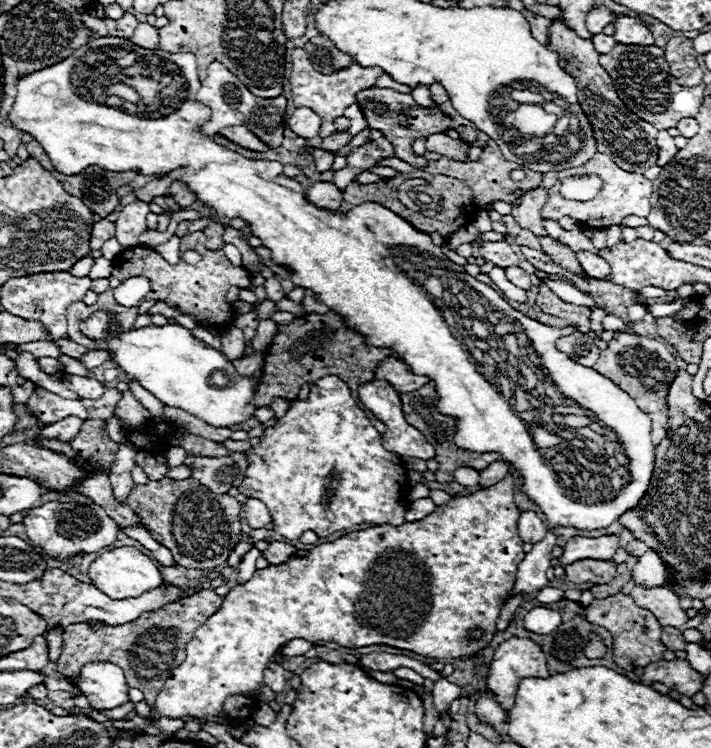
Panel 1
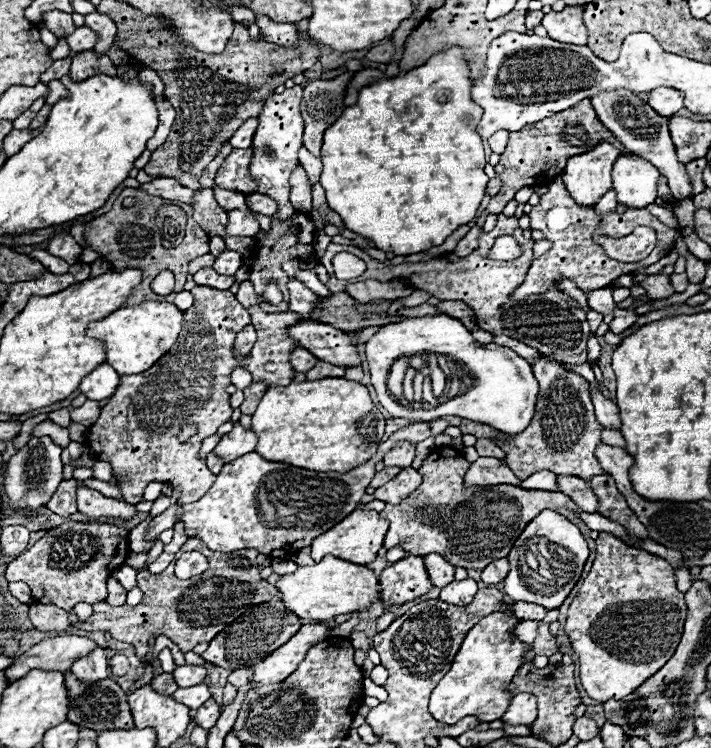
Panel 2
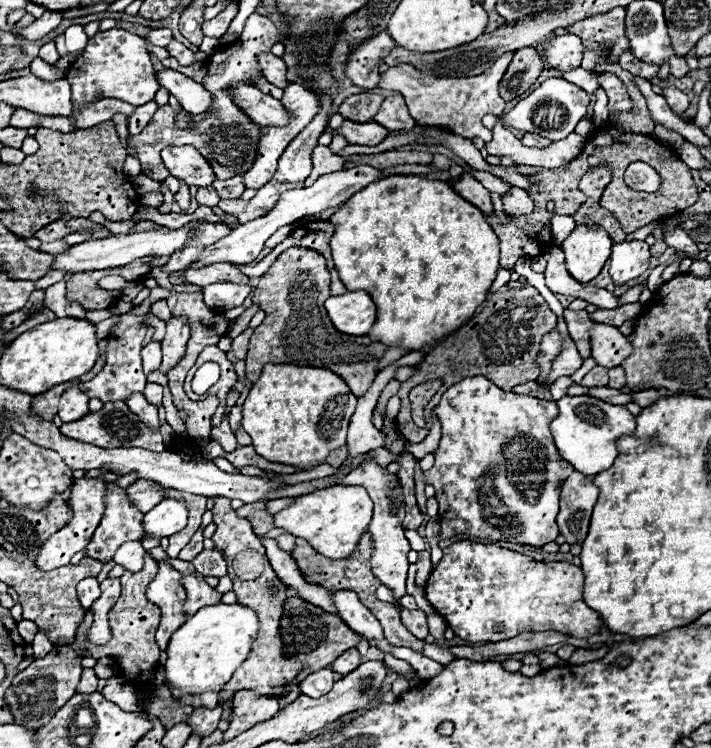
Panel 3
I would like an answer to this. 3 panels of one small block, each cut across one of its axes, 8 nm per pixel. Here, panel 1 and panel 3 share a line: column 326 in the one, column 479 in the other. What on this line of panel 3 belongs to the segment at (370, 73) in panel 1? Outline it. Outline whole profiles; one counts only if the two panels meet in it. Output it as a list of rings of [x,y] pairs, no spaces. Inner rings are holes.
[[[514,52],[502,54],[492,68],[486,72],[472,76],[472,78],[432,78],[428,74],[418,72],[410,64],[400,64],[390,68],[388,72],[380,74],[380,88],[386,90],[396,90],[404,96],[406,106],[410,110],[410,116],[414,120],[434,120],[440,126],[446,126],[448,130],[456,132],[458,136],[464,138],[482,138],[484,142],[492,140],[492,132],[482,126],[482,116],[484,114],[494,114],[500,116],[504,112],[504,100],[498,94],[498,84],[512,60]]]

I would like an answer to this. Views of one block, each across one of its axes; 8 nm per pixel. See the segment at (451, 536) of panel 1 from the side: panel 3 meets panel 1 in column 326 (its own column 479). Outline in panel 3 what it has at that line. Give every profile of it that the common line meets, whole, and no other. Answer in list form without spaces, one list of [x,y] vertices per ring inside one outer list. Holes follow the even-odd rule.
[[[460,540],[444,548],[442,560],[432,570],[424,592],[434,610],[446,620],[454,634],[468,642],[502,642],[522,632],[556,630],[574,638],[588,638],[602,630],[600,616],[582,600],[582,572],[570,562],[536,562],[530,556],[500,548],[496,544],[478,544]]]

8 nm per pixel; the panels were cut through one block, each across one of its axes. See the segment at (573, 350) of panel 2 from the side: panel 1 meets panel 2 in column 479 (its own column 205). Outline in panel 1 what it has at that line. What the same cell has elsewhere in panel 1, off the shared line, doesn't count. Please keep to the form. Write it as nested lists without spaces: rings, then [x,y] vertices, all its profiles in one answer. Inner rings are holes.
[[[194,232],[194,234],[186,234],[180,238],[180,252],[186,252],[186,250],[196,250],[202,260],[198,264],[186,264],[184,260],[180,260],[178,264],[168,264],[156,250],[152,248],[144,248],[144,246],[132,246],[132,248],[126,248],[118,254],[118,262],[112,270],[112,276],[110,276],[110,286],[106,292],[98,294],[98,300],[96,304],[88,306],[84,304],[82,300],[78,302],[72,302],[66,310],[66,320],[68,320],[68,338],[86,346],[86,348],[102,348],[102,342],[92,342],[90,338],[82,336],[78,328],[70,328],[70,324],[76,324],[80,318],[88,318],[92,312],[96,310],[114,310],[120,318],[120,324],[124,328],[130,328],[138,316],[138,308],[132,306],[132,308],[124,308],[120,306],[116,300],[114,300],[114,288],[118,284],[122,284],[126,278],[132,278],[132,276],[148,276],[150,278],[150,284],[152,284],[152,292],[146,296],[146,300],[160,300],[160,302],[168,302],[172,306],[178,306],[182,312],[188,312],[188,314],[198,314],[198,320],[202,326],[214,326],[214,328],[222,328],[226,324],[230,324],[232,320],[232,306],[228,304],[226,300],[226,292],[230,286],[238,286],[238,288],[248,288],[250,286],[250,274],[244,270],[244,268],[234,268],[230,264],[230,260],[224,256],[222,250],[208,250],[204,246],[206,242],[206,236],[202,232]]]

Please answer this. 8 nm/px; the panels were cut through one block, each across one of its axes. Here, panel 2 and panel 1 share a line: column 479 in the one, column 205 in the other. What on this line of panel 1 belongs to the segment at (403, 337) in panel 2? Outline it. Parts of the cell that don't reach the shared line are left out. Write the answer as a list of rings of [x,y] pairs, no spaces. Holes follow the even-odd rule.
[[[94,312],[88,320],[80,322],[80,332],[90,340],[104,340],[106,348],[114,352],[112,360],[124,370],[130,380],[136,380],[144,390],[154,394],[162,404],[180,408],[210,426],[230,426],[254,416],[256,404],[252,402],[252,378],[244,380],[234,372],[234,366],[226,358],[208,348],[202,340],[196,340],[192,332],[180,324],[144,326],[126,330],[120,338],[110,336],[114,312]],[[214,370],[222,370],[230,384],[226,388],[214,388],[208,378]]]

